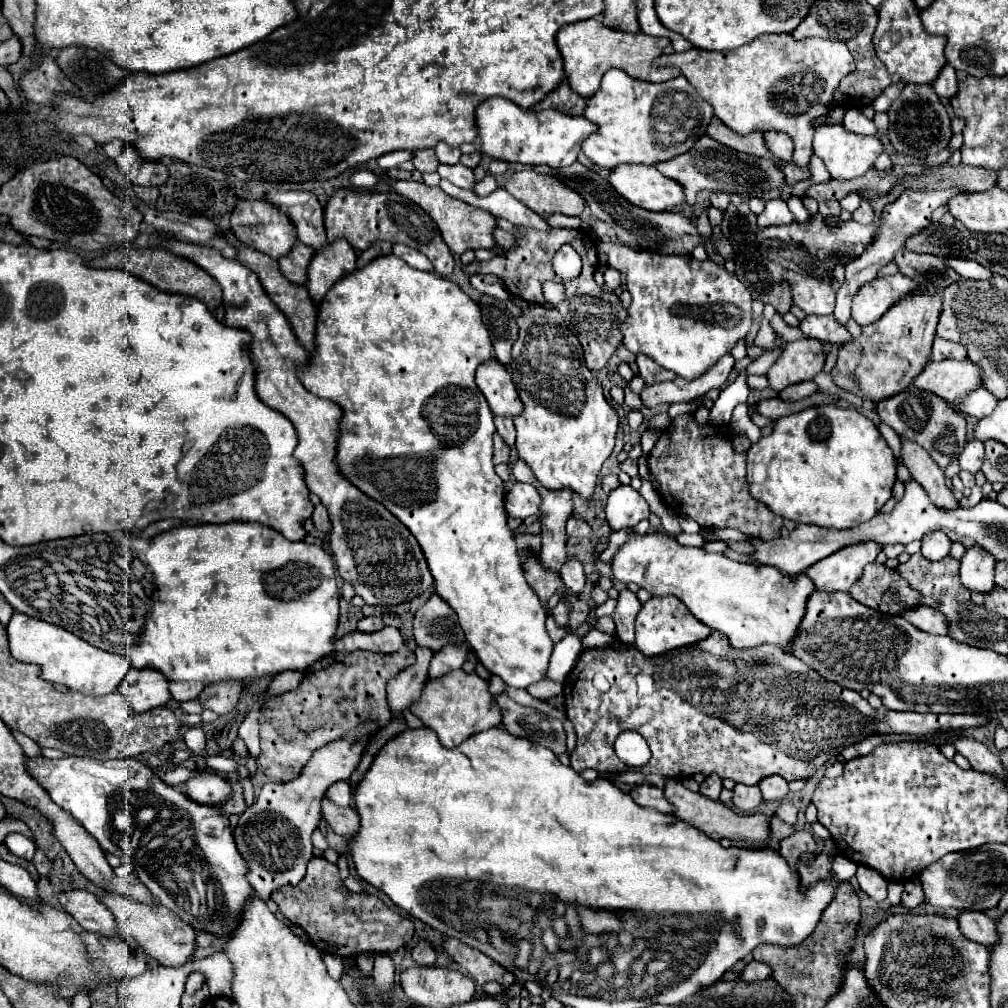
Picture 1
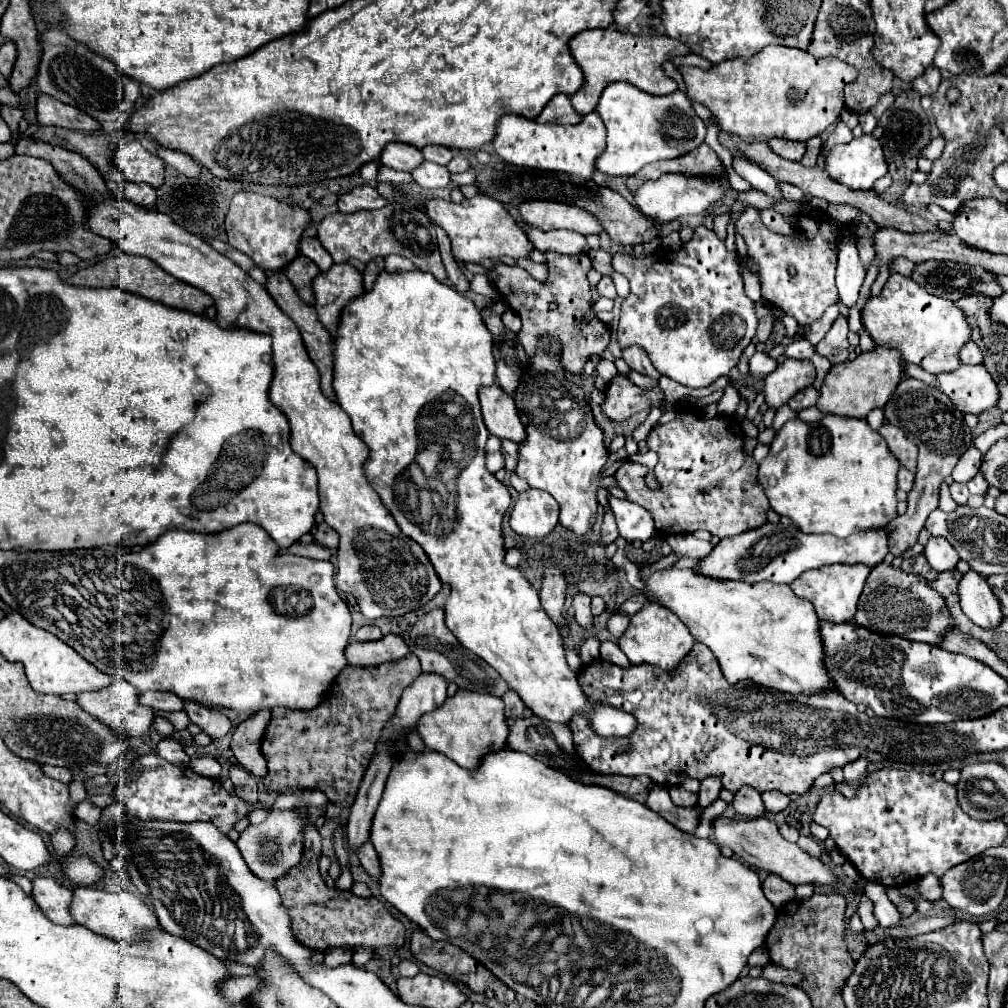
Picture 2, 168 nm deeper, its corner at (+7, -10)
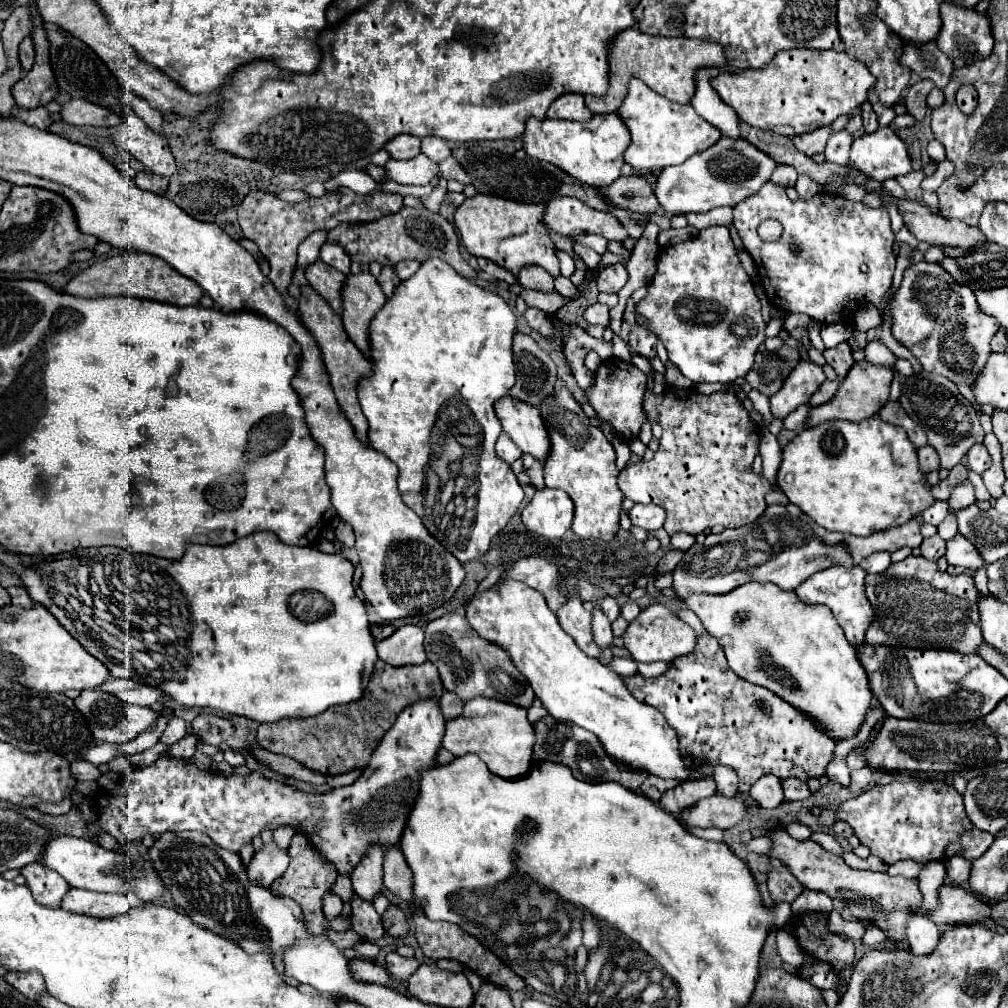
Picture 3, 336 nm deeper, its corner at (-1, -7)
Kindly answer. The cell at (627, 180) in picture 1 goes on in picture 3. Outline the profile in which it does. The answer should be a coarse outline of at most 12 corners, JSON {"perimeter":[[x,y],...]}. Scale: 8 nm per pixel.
{"perimeter":[[745,139],[661,169],[671,215],[737,205],[777,163]]}

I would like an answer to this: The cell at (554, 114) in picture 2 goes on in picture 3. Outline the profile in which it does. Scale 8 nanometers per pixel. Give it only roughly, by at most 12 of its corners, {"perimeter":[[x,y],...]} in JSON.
{"perimeter":[[565,93],[551,103],[549,119],[589,121],[583,95]]}

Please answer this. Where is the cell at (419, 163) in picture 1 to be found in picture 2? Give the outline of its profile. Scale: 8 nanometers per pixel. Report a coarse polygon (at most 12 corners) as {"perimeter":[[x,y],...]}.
{"perimeter":[[389,142],[381,162],[393,170],[415,170],[423,162],[419,148]]}

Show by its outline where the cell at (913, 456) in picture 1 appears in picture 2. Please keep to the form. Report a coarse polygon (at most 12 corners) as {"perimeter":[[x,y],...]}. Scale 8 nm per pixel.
{"perimeter":[[885,422],[879,434],[901,466],[917,468],[917,444]]}

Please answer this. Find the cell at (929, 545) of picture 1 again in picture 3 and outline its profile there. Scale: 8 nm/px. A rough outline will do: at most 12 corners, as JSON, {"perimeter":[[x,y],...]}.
{"perimeter":[[963,537],[947,541],[949,565],[963,569],[983,567],[977,549]]}

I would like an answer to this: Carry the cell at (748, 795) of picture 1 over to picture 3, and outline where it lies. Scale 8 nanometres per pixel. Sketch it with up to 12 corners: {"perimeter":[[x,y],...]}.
{"perimeter":[[765,775],[749,795],[759,807],[775,809],[783,801],[781,779]]}

